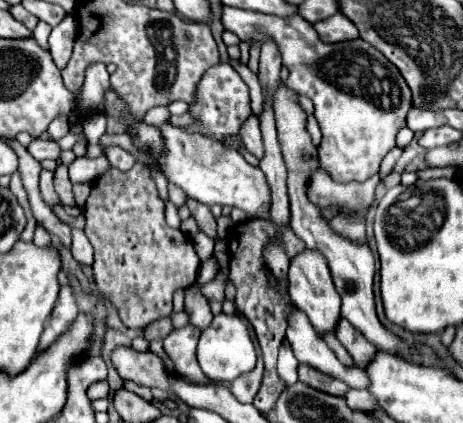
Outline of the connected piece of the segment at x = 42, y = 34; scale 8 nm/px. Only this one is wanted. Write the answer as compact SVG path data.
M40 20L40 22L38 22L38 26L36 26L36 28L34 28L34 32L32 32L32 34L36 36L36 40L40 42L40 46L42 46L42 48L48 48L48 36L50 36L50 30L52 30L52 28L50 28L50 24L44 24L44 22Z

